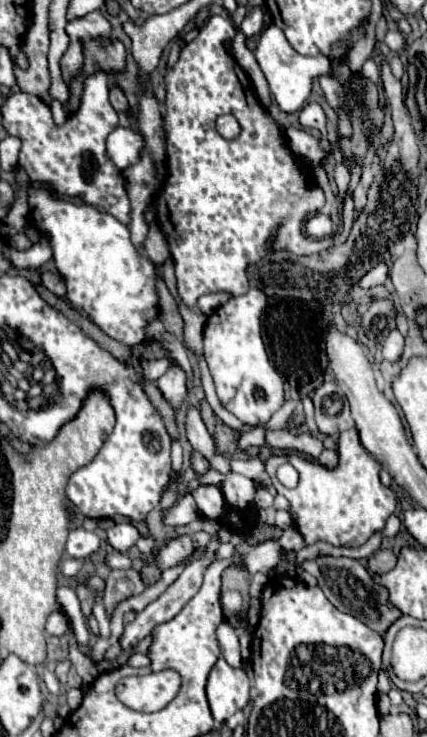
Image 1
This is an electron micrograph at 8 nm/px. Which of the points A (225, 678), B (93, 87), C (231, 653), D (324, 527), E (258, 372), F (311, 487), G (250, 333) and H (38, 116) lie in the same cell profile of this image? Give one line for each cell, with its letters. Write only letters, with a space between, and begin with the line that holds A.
A
B H
C
D F
E G

